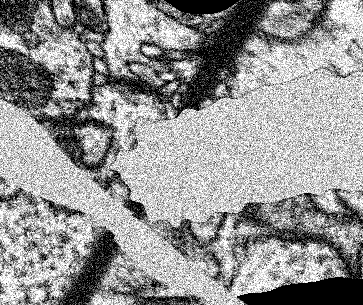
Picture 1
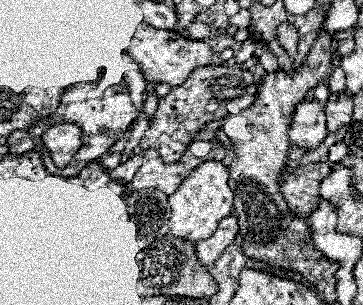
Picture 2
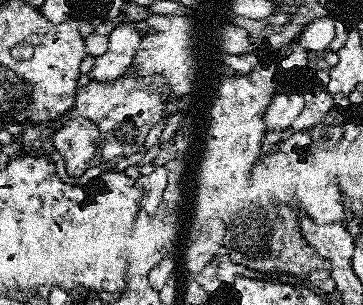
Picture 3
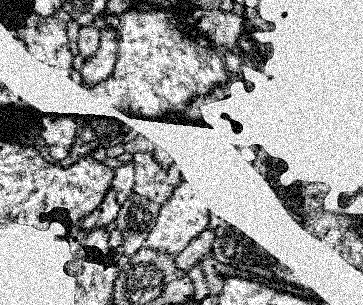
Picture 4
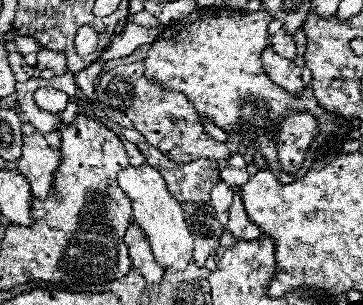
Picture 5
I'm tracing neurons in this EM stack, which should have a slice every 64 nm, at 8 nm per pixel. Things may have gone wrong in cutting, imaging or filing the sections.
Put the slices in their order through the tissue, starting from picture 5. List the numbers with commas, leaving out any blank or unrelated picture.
5, 4, 3, 2, 1

